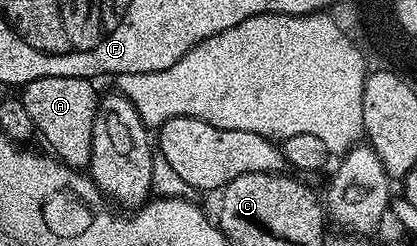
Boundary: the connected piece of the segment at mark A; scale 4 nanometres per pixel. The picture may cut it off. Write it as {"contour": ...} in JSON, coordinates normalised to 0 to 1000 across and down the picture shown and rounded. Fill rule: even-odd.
{"contour":[[[163,305],[86,321],[55,346],[48,402],[65,447],[79,524],[110,557],[137,638],[163,675],[206,683],[216,671],[221,602],[221,520],[235,451],[240,382],[225,370],[228,337],[211,317],[168,317]],[[129,606],[129,610],[127,610]]]}

